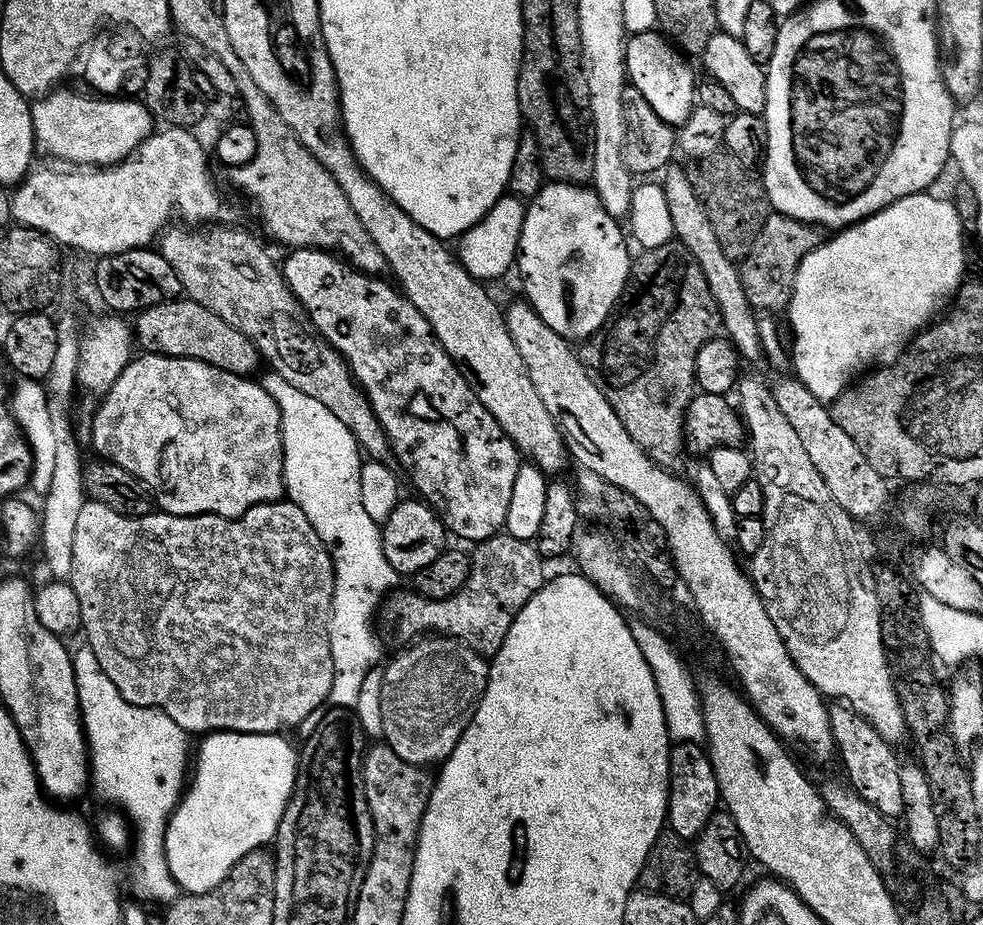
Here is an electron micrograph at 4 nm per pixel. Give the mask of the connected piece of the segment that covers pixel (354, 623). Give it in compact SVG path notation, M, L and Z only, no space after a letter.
M279 379L277 385L272 396L274 402L280 404L284 490L287 499L293 500L302 514L310 518L314 530L318 530L318 538L322 538L328 547L334 566L334 598L328 623L334 680L327 703L331 707L354 710L366 675L381 663L380 640L372 629L372 615L397 587L398 574L390 562L386 562L380 537L381 525L362 507L362 449L354 434L350 434L350 430L346 430L346 426L322 406L322 402L310 398L310 394L294 390L285 380Z

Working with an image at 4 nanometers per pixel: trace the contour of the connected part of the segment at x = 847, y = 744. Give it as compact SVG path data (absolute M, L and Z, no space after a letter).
M833 703L828 709L830 718L830 730L836 743L835 751L838 753L838 760L844 763L843 775L846 777L854 791L863 799L887 818L899 817L903 813L902 788L900 782L901 757L896 757L897 749L887 744L866 722L866 718L859 716L856 711L847 704Z

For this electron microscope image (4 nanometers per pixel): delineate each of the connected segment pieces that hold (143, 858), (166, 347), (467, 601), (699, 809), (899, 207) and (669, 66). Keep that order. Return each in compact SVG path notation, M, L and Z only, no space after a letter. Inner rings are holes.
M80 646L80 649L75 649L72 665L74 666L74 674L76 675L76 689L78 690L78 698L80 699L80 714L84 722L84 738L88 742L89 753L96 754L100 752L100 760L93 759L90 764L90 784L96 792L104 800L109 800L112 804L117 804L119 811L126 817L131 831L134 833L134 843L131 845L130 853L132 852L132 869L129 870L128 876L132 879L132 892L137 901L145 902L144 900L157 900L160 906L167 906L176 899L178 889L174 878L170 874L170 870L166 866L166 854L164 853L164 835L166 834L166 826L168 819L172 816L172 811L180 803L181 796L186 791L186 780L180 776L160 776L160 772L184 772L187 773L190 768L190 752L188 756L188 740L189 733L182 730L182 726L178 726L178 722L174 722L174 718L170 718L170 714L166 714L157 708L139 708L133 704L128 704L126 698L122 698L122 694L118 690L118 686L114 686L110 682L110 678L106 678L106 670L102 670L102 666L98 666L98 658L94 658L94 650L90 650L87 646ZM120 732L128 732L128 748L120 748Z
M187 298L158 302L158 306L143 308L135 313L134 340L139 347L141 344L144 352L174 358L194 358L239 376L251 377L252 371L262 364L260 351L254 342L250 342L250 338L246 338L246 334L242 334L242 330L234 330L234 326L218 318L214 310L206 310L206 306Z
M507 534L481 540L473 548L476 549L470 552L472 569L458 594L445 600L431 600L409 590L387 597L386 608L388 604L389 614L396 616L396 632L404 642L411 641L417 634L443 634L464 641L485 658L496 655L522 606L545 584L546 560L532 540Z
M681 740L673 743L668 749L668 815L666 824L670 831L686 841L694 841L703 827L710 822L712 816L717 813L720 803L718 778L714 778L714 766L708 757L707 747L695 740Z
M927 191L916 192L912 196L904 196L901 200L895 200L890 206L886 206L882 211L875 212L873 216L867 216L857 224L851 225L843 230L837 231L833 240L825 239L802 258L798 266L798 274L794 282L794 294L792 301L788 303L786 317L792 323L792 344L790 340L790 364L796 372L795 379L801 380L814 394L814 398L831 402L838 394L842 394L850 383L850 377L859 377L877 366L892 364L903 354L906 345L911 341L917 332L929 327L937 319L938 313L955 297L956 289L960 287L964 276L964 239L966 233L960 224L958 210L955 209L953 201L940 196L928 196Z
M659 31L635 32L625 41L624 61L631 85L650 103L650 108L674 128L684 124L696 106L696 81L681 51Z

